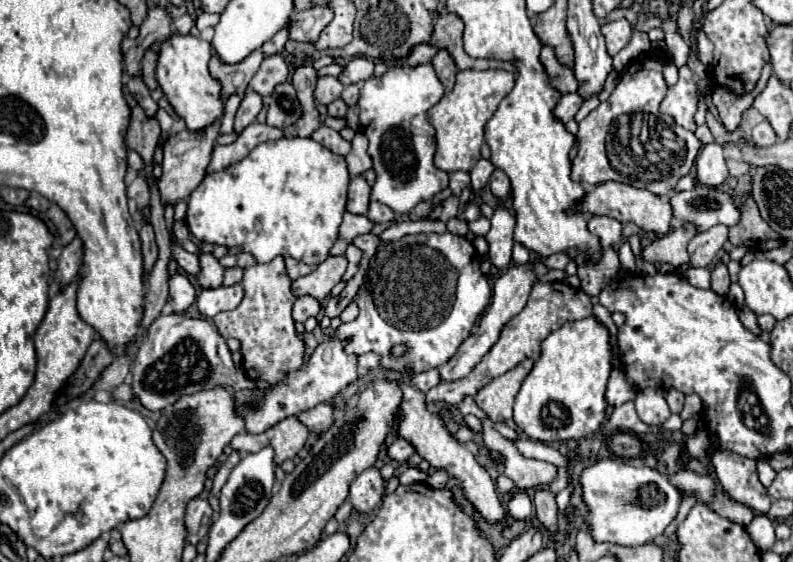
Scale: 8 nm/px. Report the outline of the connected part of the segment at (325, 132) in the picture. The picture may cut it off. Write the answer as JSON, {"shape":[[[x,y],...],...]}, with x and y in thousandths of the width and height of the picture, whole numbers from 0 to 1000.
{"shape":[[[405,221],[405,224],[392,238],[392,246],[400,249],[400,253],[405,253],[407,260],[412,260],[415,267],[420,267],[422,274],[430,274],[430,278],[435,278],[435,274],[443,267],[443,253],[433,249],[425,231],[420,231],[420,228],[410,224],[410,221]]]}

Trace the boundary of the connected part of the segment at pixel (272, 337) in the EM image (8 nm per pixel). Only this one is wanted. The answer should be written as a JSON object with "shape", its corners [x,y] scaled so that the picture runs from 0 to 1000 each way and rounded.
{"shape":[[[349,456],[337,470],[322,470],[309,477],[306,516],[309,527],[296,552],[276,555],[269,577],[284,601],[299,601],[304,609],[306,658],[317,676],[334,676],[339,683],[352,683],[359,669],[385,651],[385,609],[372,591],[367,548],[372,527],[367,520],[367,495],[359,477],[359,459]]]}

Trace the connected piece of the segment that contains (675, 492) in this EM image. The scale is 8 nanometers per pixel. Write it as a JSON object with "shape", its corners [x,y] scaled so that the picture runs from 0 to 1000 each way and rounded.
{"shape":[[[763,815],[733,840],[735,890],[743,900],[743,947],[755,964],[773,964],[786,972],[806,972],[826,954],[851,925],[861,893],[861,875],[849,865],[841,845],[818,829],[799,829],[783,819]]]}

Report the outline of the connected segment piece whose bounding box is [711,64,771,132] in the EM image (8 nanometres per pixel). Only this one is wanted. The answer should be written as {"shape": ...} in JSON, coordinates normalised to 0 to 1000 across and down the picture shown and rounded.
{"shape":[[[965,114],[962,128],[960,128],[960,139],[955,146],[955,157],[942,171],[927,171],[927,167],[917,164],[917,157],[907,157],[907,153],[899,157],[897,178],[899,178],[899,185],[902,185],[904,199],[907,199],[907,210],[909,210],[912,224],[917,228],[917,235],[924,235],[927,228],[934,224],[937,203],[950,189],[952,174],[962,164],[970,135],[972,135],[972,114]]]}

